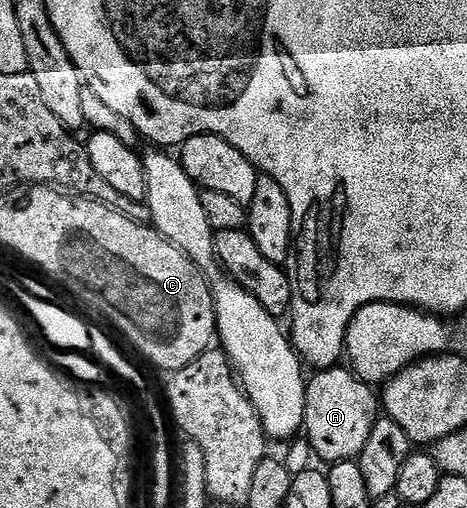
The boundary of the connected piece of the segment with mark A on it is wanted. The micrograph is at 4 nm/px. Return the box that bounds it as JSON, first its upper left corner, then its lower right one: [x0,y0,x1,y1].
[303,368,381,464]

